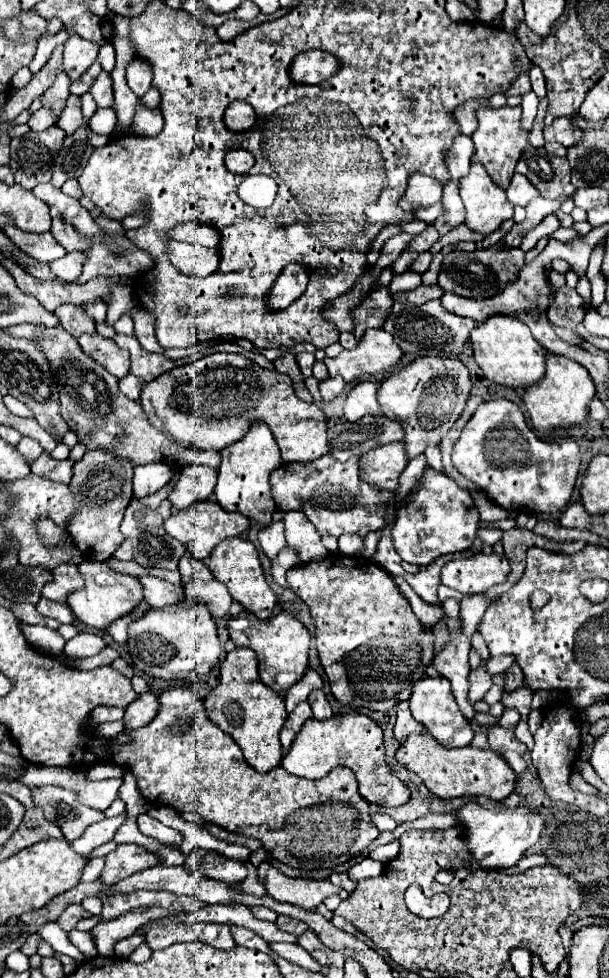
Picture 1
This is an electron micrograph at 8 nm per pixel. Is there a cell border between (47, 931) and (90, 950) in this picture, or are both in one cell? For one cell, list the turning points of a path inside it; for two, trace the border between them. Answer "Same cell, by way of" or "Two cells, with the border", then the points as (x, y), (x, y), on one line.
Two cells, with the border (69, 932), (68, 936), (70, 937), (72, 944), (74, 944), (74, 946), (76, 946), (76, 948), (80, 950), (80, 952), (85, 956), (85, 959)

